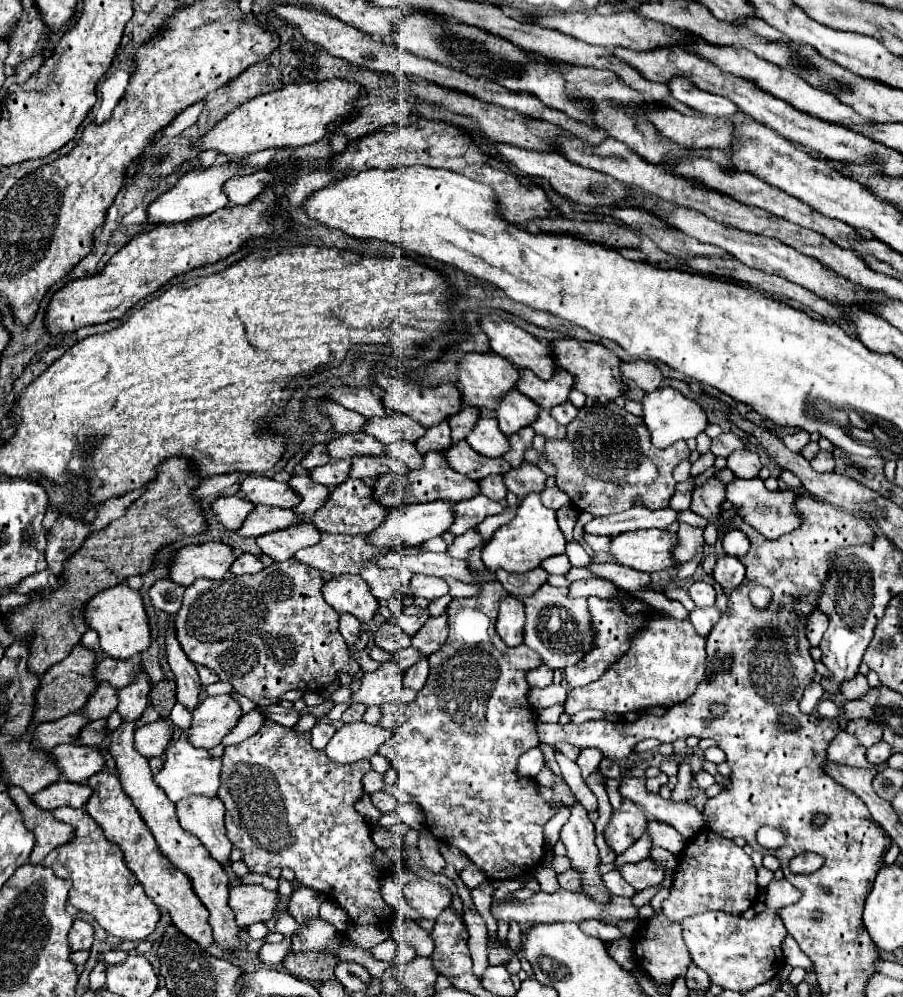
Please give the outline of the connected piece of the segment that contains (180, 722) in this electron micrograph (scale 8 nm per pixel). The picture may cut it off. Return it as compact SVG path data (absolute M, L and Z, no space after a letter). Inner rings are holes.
M176 701L176 705L172 707L172 713L170 713L170 719L172 719L174 725L178 725L178 727L190 725L190 711L186 711L180 701Z

